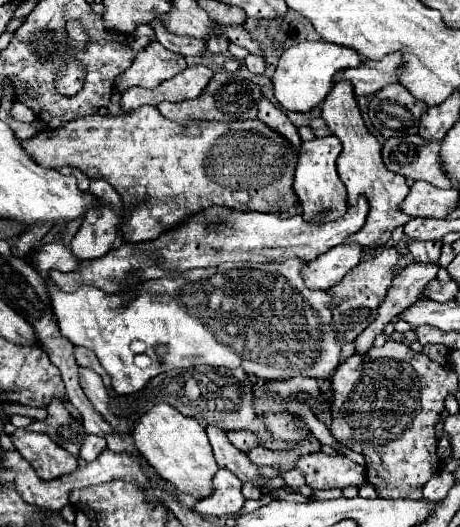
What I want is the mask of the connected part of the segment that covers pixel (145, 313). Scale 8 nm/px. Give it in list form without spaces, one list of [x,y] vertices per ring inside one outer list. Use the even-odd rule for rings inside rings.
[[[61,241],[47,243],[33,253],[33,267],[45,277],[45,283],[51,291],[51,303],[55,317],[61,327],[61,335],[73,341],[73,345],[81,345],[91,349],[103,369],[111,375],[113,389],[117,393],[135,393],[141,391],[151,377],[185,367],[241,367],[245,373],[255,373],[263,379],[279,379],[279,377],[315,377],[327,379],[339,365],[341,343],[331,329],[331,309],[327,303],[333,303],[335,297],[329,297],[327,291],[311,291],[301,281],[303,261],[287,261],[283,263],[263,263],[263,265],[237,265],[225,263],[221,269],[207,271],[191,271],[181,277],[165,277],[157,281],[145,281],[143,287],[129,301],[123,295],[105,295],[95,287],[81,287],[75,293],[59,291],[49,279],[47,273],[51,269],[75,269],[81,261],[75,259],[71,249]],[[135,341],[145,343],[145,352],[137,354],[131,345]]]

